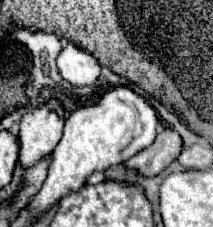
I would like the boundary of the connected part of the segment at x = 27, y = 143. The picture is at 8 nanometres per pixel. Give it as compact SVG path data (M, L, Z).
M51 100L27 112L19 124L19 166L31 168L53 152L63 132L63 106Z

